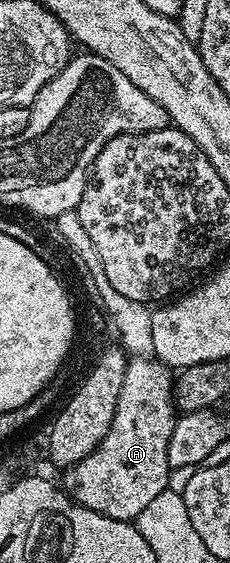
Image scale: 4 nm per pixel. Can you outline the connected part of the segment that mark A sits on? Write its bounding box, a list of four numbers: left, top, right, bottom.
[61,356,176,521]

